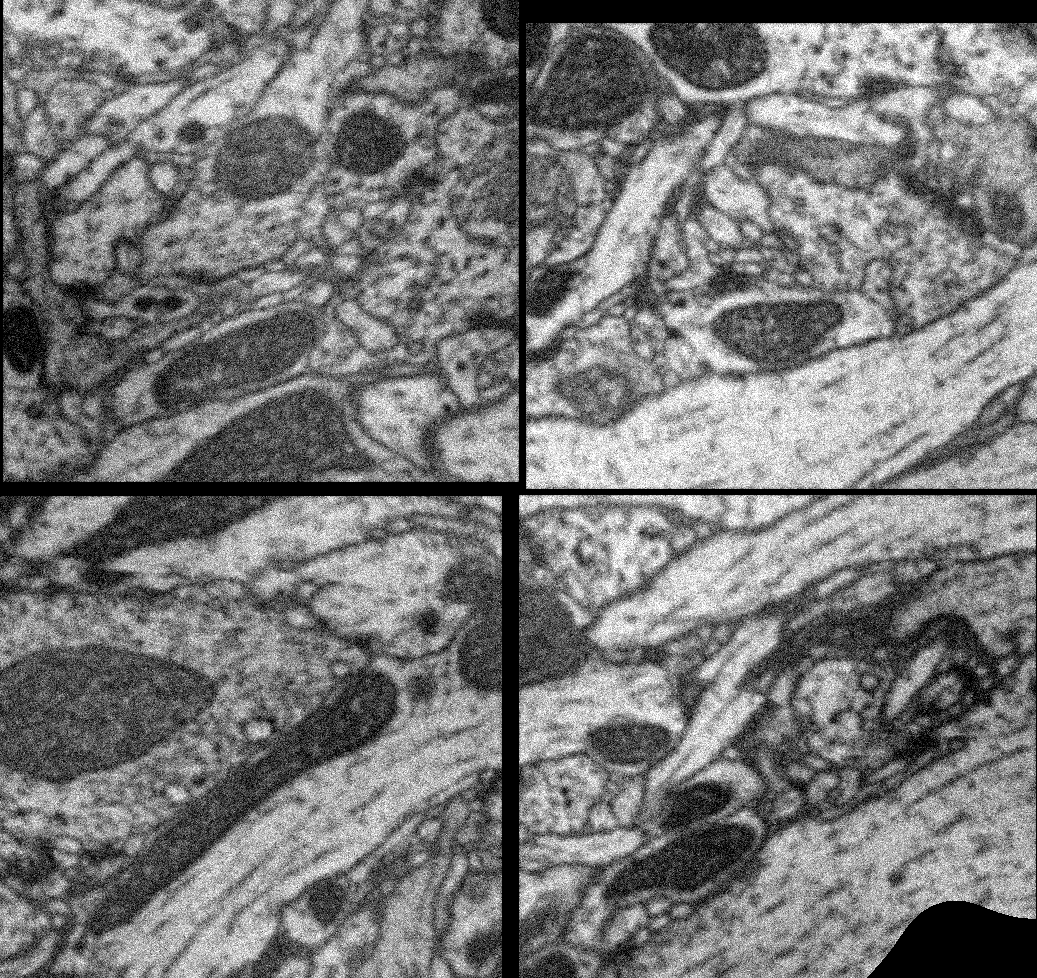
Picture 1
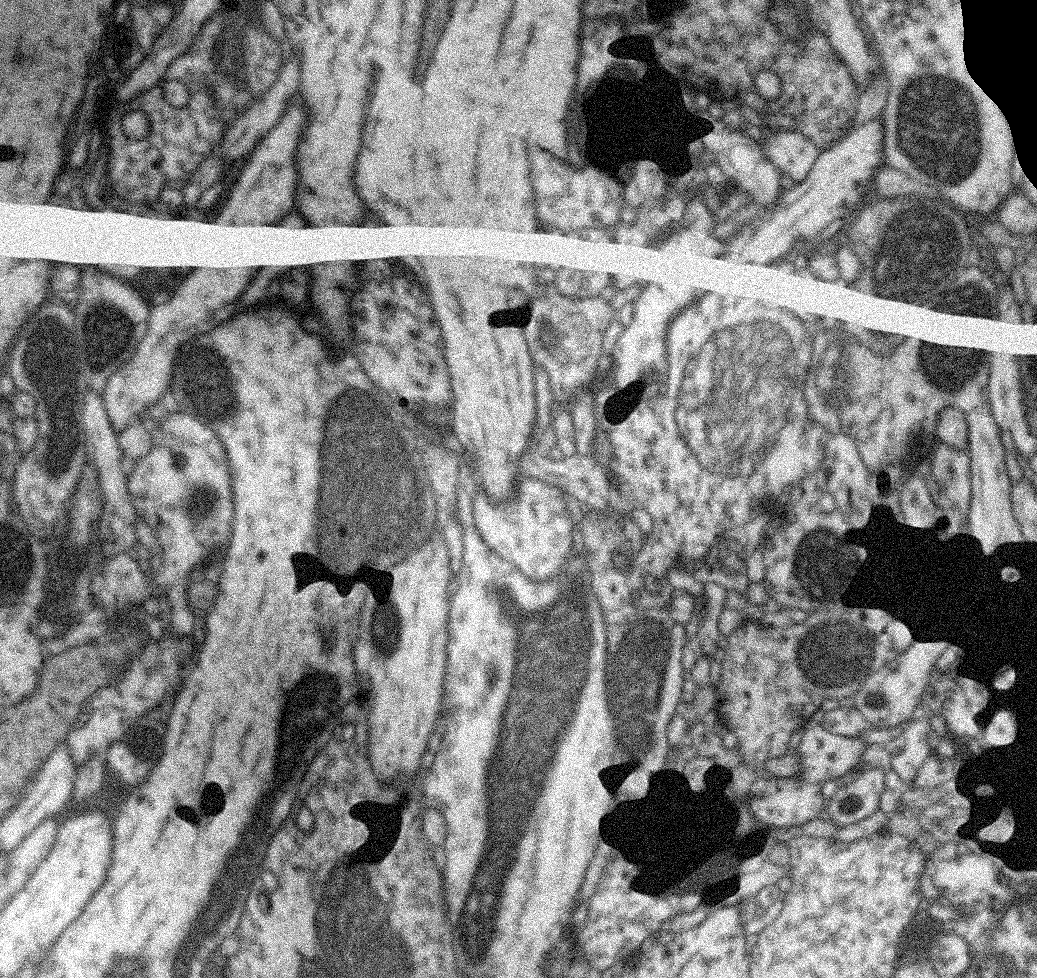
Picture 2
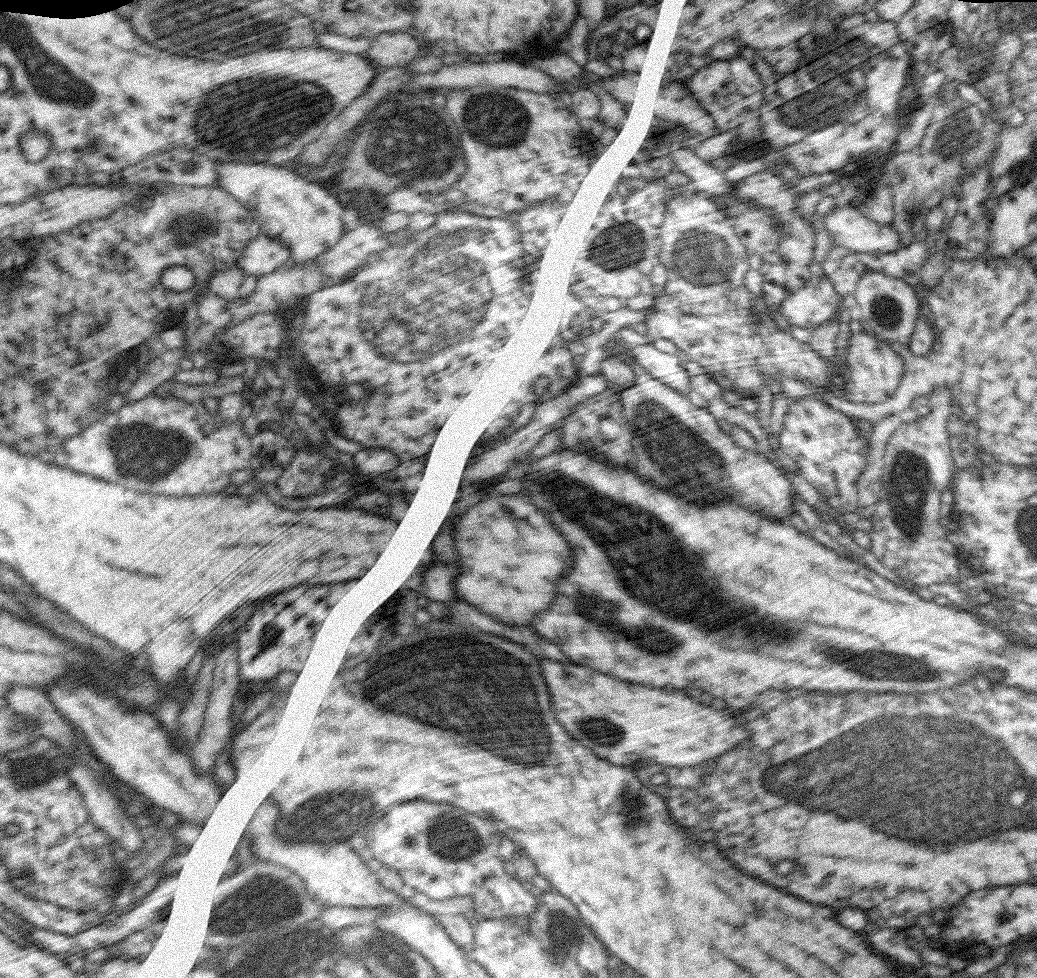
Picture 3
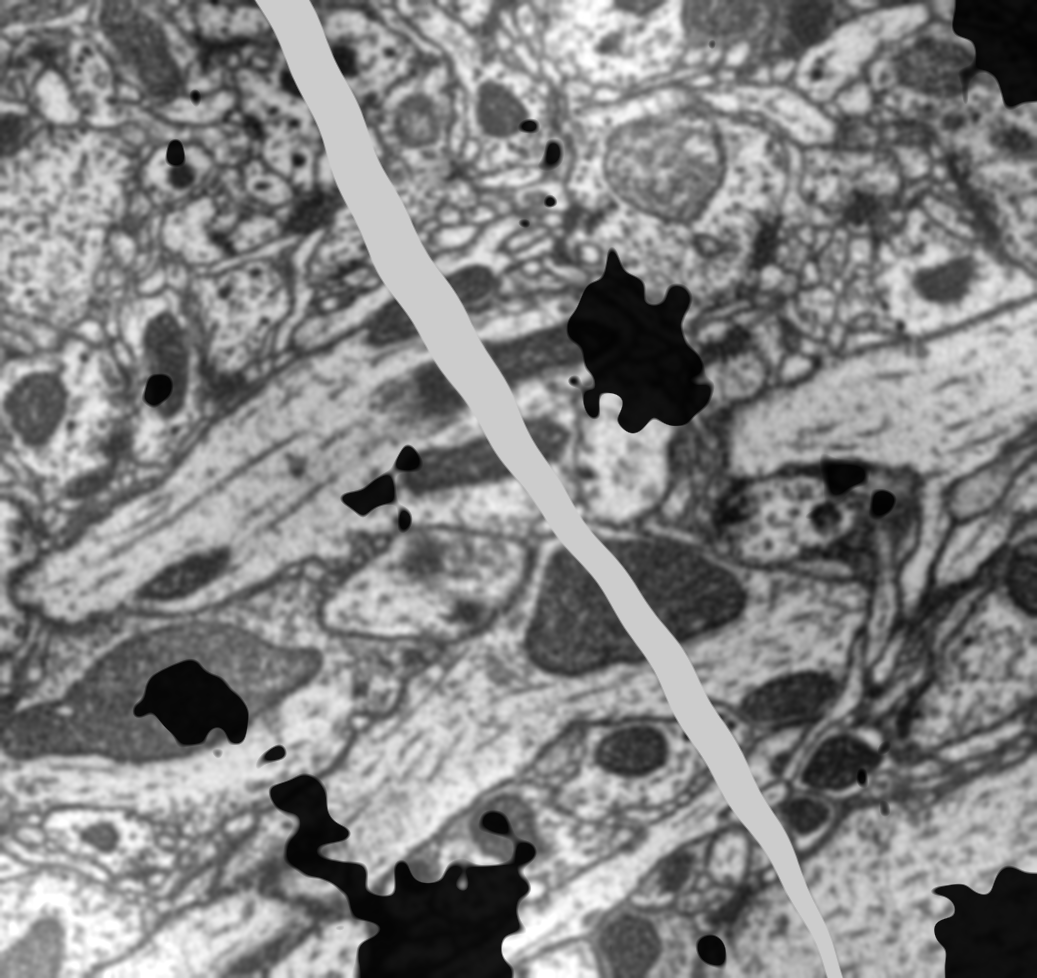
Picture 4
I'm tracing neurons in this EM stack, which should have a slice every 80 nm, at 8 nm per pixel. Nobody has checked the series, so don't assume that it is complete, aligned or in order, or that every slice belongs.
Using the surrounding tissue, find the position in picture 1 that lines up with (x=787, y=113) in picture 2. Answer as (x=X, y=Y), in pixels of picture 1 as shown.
(x=750, y=183)

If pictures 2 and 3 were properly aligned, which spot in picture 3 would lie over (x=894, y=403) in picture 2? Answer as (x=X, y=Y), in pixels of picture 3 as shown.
(x=547, y=149)

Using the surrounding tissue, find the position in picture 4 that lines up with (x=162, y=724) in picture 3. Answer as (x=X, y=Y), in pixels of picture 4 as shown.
(x=936, y=551)

